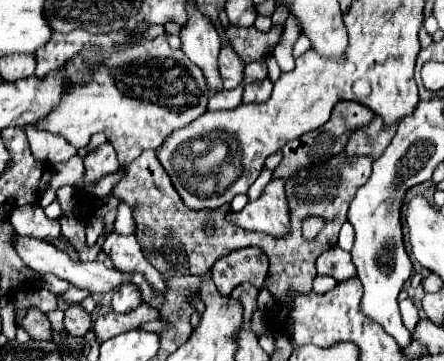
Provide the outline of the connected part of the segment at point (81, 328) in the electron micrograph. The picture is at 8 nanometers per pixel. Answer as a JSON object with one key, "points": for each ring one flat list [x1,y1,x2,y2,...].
{"points":[[70,305,64,313,64,325,72,335,84,337,92,327,92,317,80,305]]}

